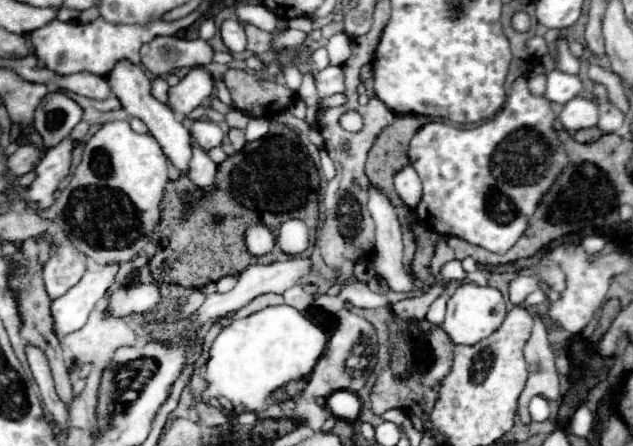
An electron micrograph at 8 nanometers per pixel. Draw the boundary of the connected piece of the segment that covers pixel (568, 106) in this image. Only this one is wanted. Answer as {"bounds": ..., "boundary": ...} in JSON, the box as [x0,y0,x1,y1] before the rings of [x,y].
{"bounds":[559,97,599,131],"boundary":[[[575,97],[563,105],[563,111],[559,113],[559,121],[567,131],[579,131],[587,127],[595,127],[599,119],[599,111],[595,101]]]}

